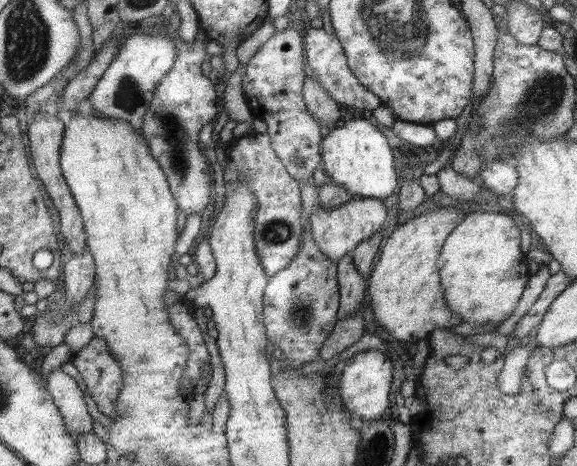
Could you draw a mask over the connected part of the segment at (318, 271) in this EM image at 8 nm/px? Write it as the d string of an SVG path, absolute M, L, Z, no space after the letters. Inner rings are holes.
M301 185L300 191L303 222L300 248L297 248L297 255L293 256L285 269L269 277L268 286L264 290L265 335L273 346L281 350L284 360L295 366L318 358L325 339L336 326L336 313L340 310L337 263L320 251L309 229L309 213L316 204L315 186Z

